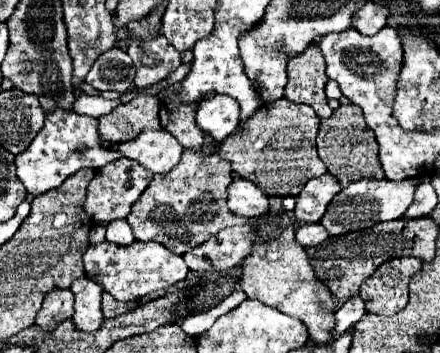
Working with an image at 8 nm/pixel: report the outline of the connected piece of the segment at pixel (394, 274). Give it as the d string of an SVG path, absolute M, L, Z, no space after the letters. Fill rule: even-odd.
M394 258L384 262L372 278L360 286L360 298L370 314L396 314L408 304L408 284L422 268L418 258Z

